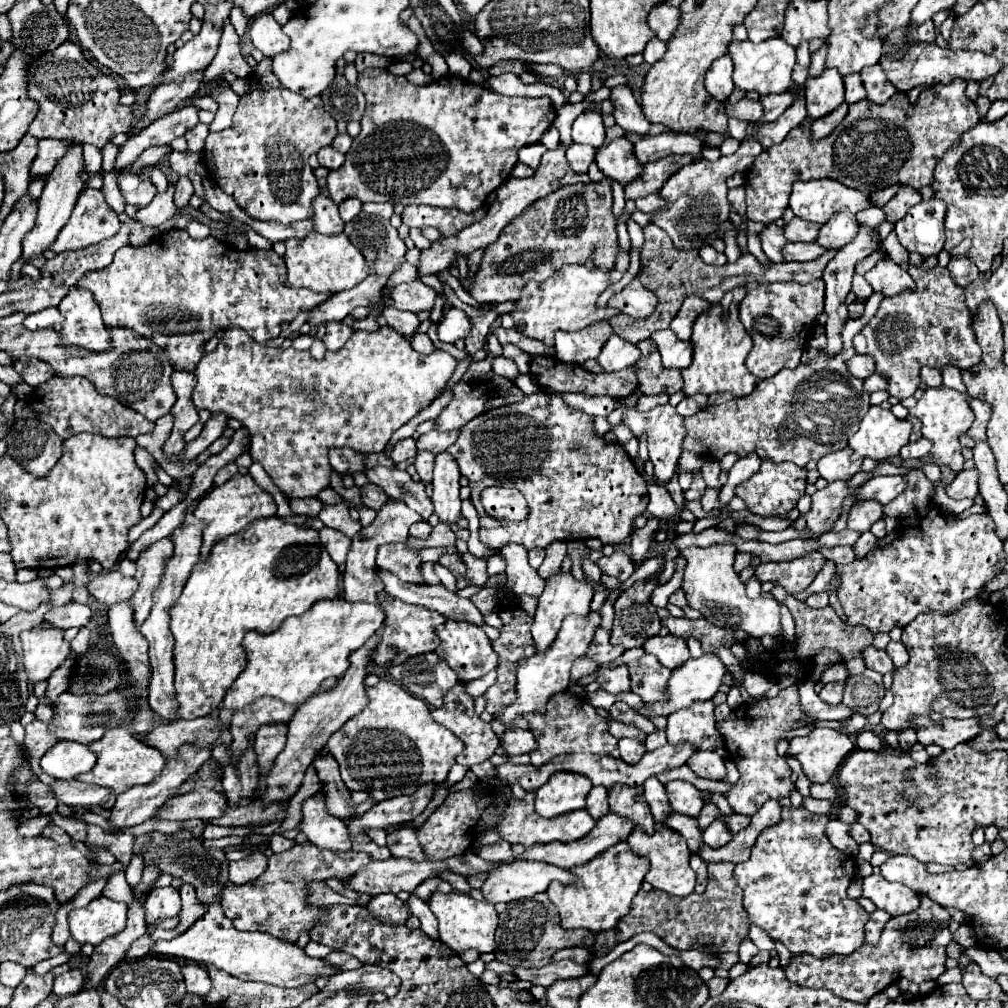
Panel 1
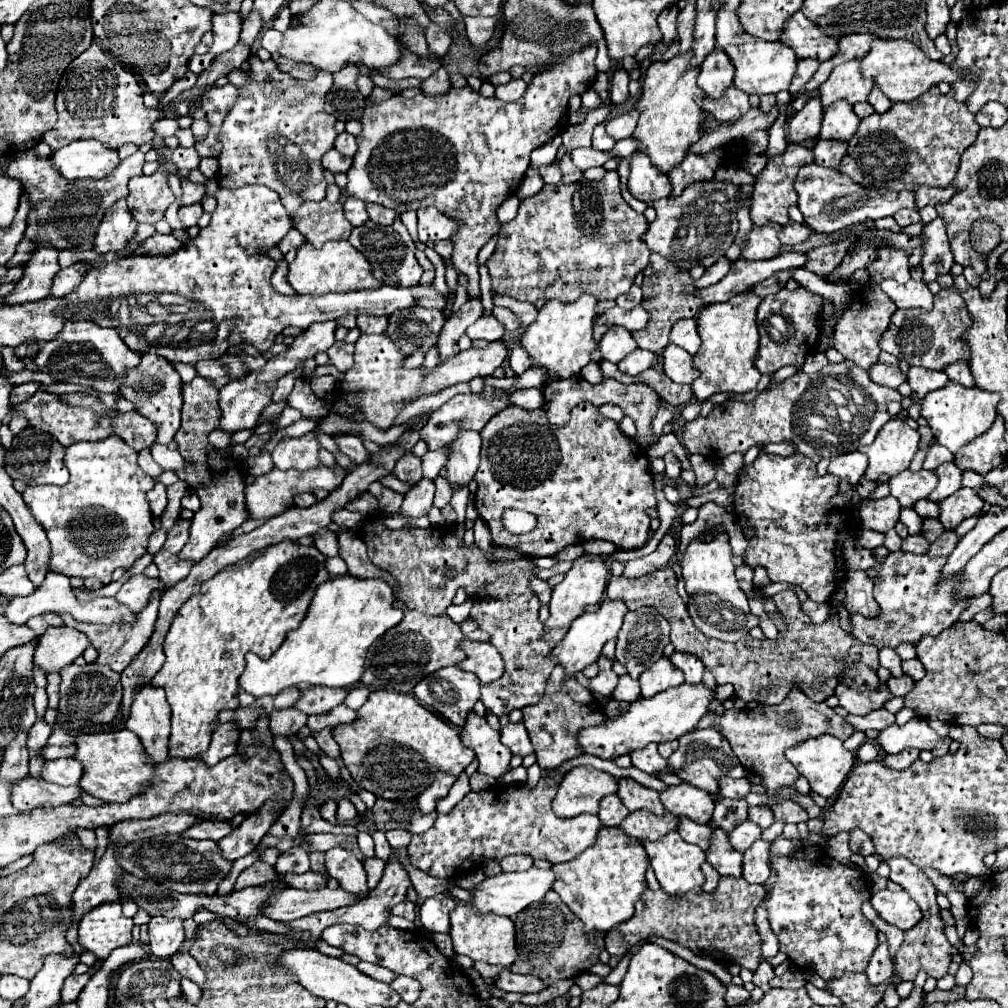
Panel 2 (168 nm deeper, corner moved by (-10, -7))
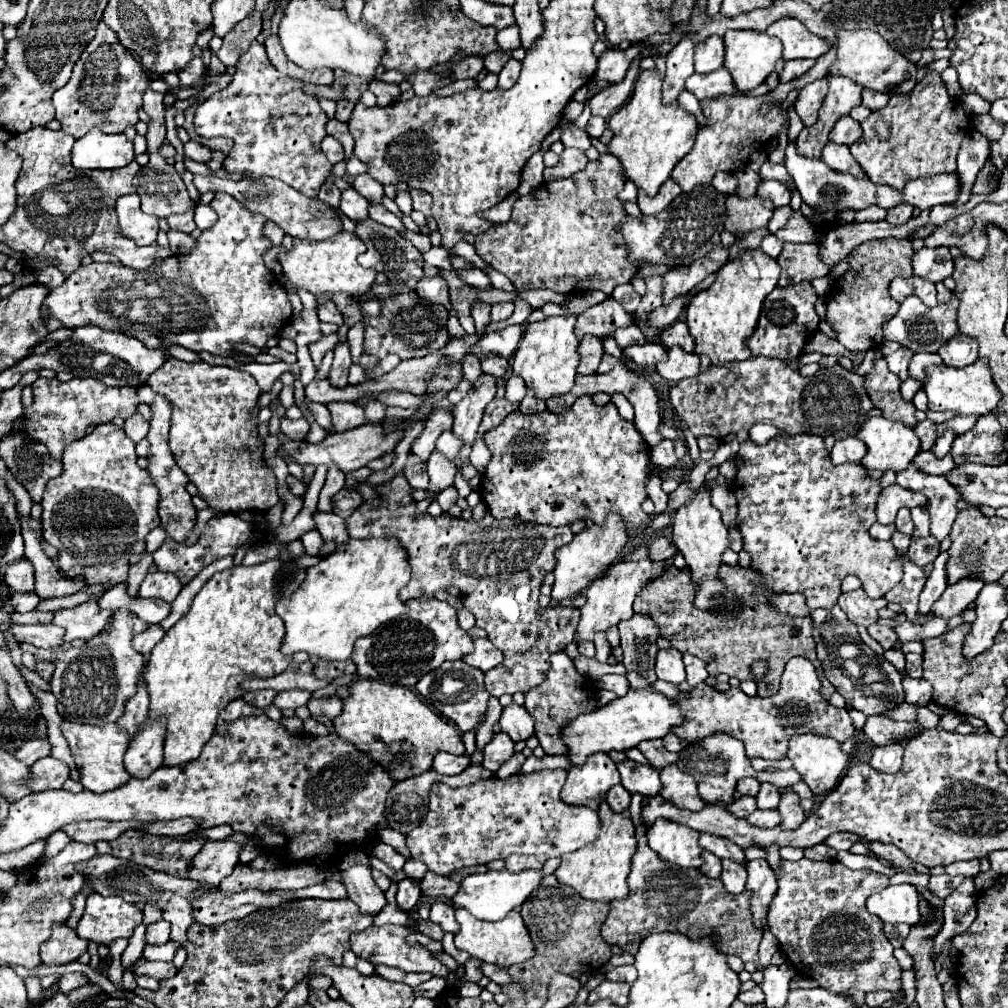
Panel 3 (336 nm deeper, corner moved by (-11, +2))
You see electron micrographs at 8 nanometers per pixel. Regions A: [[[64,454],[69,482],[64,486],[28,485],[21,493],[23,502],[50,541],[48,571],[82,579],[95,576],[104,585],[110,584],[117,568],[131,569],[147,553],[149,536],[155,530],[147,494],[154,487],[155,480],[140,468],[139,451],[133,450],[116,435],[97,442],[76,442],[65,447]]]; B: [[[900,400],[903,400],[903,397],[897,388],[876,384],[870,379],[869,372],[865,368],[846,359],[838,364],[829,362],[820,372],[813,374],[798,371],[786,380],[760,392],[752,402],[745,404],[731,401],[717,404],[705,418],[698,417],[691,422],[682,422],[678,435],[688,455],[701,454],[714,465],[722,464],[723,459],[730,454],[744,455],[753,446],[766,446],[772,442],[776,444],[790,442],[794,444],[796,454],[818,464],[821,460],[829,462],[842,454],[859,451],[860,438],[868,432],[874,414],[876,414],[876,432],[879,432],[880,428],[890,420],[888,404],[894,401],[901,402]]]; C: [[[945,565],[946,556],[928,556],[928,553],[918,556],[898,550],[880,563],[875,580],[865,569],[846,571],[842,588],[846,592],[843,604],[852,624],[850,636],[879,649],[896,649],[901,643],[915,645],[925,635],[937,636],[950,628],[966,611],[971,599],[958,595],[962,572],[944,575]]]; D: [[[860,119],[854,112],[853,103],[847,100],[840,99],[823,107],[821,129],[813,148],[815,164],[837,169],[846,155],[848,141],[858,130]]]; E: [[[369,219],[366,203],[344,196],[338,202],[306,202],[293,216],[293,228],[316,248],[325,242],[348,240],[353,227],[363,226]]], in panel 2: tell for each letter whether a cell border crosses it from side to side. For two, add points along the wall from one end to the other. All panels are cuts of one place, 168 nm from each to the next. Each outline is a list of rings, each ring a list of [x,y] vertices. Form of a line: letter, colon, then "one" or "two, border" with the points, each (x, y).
A: one
B: one
C: two, border (874, 580), (872, 596), (876, 602), (877, 612), (871, 616), (850, 614)
D: two, border (818, 137), (845, 139), (847, 141)
E: two, border (343, 200), (343, 213), (352, 227)

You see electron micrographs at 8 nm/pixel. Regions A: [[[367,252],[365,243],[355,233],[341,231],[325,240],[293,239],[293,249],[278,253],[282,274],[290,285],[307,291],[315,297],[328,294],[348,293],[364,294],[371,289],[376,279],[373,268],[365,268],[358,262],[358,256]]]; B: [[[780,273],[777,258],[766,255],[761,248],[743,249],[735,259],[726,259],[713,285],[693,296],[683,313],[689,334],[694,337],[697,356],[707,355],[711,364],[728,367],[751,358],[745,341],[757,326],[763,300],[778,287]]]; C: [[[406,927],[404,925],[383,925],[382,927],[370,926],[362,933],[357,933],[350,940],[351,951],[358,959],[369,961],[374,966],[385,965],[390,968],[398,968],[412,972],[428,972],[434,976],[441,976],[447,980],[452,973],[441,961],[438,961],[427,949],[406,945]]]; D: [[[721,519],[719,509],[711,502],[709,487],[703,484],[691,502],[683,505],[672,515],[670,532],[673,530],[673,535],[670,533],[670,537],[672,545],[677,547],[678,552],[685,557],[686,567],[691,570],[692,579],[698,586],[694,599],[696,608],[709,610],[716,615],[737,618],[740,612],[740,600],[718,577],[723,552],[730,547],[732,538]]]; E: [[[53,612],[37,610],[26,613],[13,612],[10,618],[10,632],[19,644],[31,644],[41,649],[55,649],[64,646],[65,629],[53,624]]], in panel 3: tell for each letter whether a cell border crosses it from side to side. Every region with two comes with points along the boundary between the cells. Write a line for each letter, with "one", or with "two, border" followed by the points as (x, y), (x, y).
A: one
B: one
C: one
D: one
E: two, border (12, 622), (16, 624), (52, 622)

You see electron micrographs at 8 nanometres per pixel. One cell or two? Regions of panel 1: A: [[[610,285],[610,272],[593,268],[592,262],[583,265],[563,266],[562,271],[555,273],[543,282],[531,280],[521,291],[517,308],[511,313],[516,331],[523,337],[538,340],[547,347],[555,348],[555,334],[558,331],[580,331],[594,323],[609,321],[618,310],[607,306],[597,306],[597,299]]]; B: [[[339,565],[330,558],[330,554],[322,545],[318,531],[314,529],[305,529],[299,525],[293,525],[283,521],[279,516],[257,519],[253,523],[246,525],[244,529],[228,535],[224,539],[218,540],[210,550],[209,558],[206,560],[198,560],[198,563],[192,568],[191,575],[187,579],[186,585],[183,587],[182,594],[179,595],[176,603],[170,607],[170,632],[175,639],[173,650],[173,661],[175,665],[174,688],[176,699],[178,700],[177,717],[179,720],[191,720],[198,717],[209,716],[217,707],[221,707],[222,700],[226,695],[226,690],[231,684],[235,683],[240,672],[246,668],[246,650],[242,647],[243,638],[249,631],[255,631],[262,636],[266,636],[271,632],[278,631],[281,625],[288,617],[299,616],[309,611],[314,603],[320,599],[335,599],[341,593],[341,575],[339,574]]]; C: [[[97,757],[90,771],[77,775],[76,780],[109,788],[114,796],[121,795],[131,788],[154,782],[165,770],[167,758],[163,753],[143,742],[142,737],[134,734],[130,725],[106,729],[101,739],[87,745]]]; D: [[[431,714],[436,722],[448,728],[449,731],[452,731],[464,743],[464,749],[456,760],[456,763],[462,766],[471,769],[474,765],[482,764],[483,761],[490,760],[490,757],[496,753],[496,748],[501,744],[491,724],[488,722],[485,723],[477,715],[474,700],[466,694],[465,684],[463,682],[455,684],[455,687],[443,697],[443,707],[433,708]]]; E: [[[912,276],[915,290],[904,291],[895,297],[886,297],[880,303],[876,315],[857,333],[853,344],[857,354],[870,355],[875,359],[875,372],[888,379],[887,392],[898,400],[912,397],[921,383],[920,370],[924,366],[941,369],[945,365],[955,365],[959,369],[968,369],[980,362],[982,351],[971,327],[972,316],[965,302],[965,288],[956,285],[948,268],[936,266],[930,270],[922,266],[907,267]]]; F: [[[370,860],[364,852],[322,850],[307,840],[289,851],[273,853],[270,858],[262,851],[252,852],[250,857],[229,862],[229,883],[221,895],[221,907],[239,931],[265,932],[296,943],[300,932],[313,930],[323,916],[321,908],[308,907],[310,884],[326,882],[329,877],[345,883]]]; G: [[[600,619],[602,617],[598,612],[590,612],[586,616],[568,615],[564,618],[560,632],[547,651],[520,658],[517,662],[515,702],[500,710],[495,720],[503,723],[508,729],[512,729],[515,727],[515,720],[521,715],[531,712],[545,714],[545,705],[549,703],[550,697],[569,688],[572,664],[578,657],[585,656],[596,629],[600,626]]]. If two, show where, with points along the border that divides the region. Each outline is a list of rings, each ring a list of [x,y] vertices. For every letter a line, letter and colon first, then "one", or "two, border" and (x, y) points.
A: one
B: one
C: one
D: one
E: one
F: two, border (269, 858), (266, 868), (252, 882), (245, 882), (243, 884), (229, 882)
G: one

